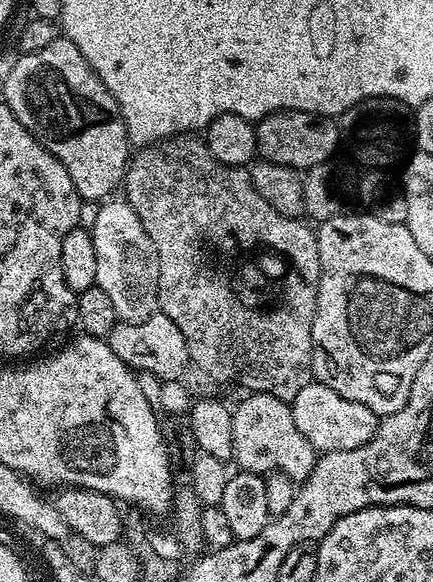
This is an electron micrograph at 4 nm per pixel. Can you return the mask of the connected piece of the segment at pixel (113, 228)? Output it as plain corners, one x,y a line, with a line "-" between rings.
113,197
102,202
93,219
91,234
95,241
95,257
99,265
95,268
97,287
107,293
118,320
123,323
147,321
157,311
159,293
159,257
143,221
126,203
124,198

